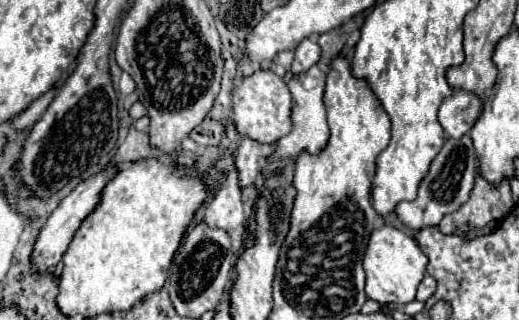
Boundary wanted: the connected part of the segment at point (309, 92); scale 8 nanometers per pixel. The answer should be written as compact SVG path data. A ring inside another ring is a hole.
M312 65L308 71L298 73L290 79L288 89L292 93L294 129L292 129L292 133L288 133L280 141L276 141L276 153L272 155L270 165L266 167L266 173L276 173L284 161L288 161L290 157L298 157L298 153L302 153L302 149L306 149L310 153L320 153L326 147L328 125L326 125L326 109L324 109L324 101L322 101L324 81L326 81L326 75L316 65Z

